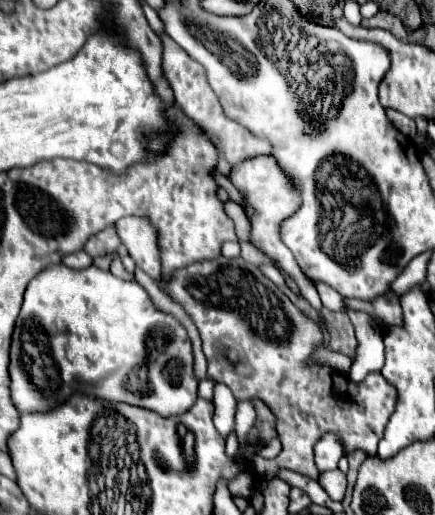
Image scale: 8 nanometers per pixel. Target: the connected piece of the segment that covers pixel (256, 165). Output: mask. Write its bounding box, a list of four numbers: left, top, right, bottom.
[232,156,322,312]

